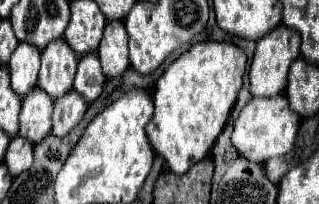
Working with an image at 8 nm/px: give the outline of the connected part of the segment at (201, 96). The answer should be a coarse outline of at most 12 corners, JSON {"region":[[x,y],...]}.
{"region":[[199,42],[161,74],[145,130],[171,172],[209,156],[247,56]]}

